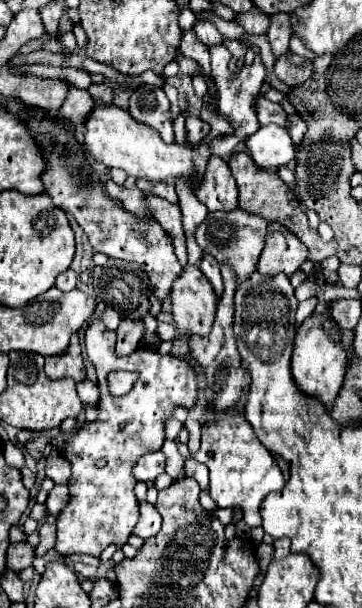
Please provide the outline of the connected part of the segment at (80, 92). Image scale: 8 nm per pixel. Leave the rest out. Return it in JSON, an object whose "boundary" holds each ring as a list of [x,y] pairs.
{"boundary":[[[67,83],[67,85],[69,85],[69,91],[67,91],[67,97],[65,97],[59,113],[63,117],[69,117],[77,125],[77,137],[83,139],[83,127],[85,127],[85,119],[87,119],[91,107],[93,107],[93,99],[87,89],[77,89],[71,83]]]}

